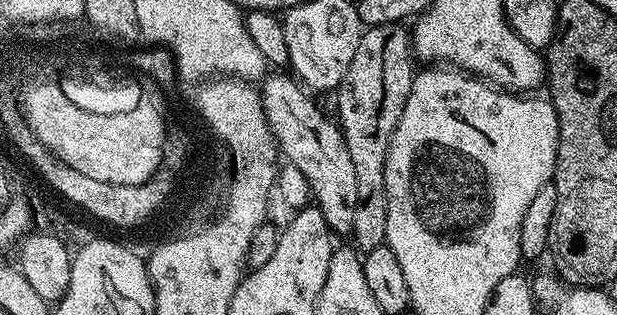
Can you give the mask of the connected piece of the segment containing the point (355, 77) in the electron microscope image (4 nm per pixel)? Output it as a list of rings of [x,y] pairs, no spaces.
[[[386,24],[367,28],[357,43],[357,52],[349,65],[348,73],[339,84],[339,116],[337,123],[343,130],[343,137],[349,146],[349,158],[353,158],[353,170],[357,170],[357,219],[352,232],[354,245],[360,253],[366,254],[384,247],[389,230],[389,198],[385,186],[385,162],[397,122],[405,110],[411,83],[417,71],[417,60],[413,55],[411,32],[403,24]]]

